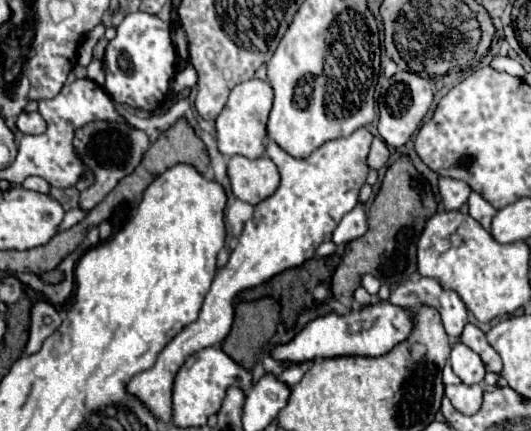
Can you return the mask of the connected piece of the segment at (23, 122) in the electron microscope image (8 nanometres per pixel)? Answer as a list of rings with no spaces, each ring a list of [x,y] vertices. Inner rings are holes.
[[[23,112],[17,118],[17,130],[21,134],[43,134],[45,128],[47,124],[39,112]]]

